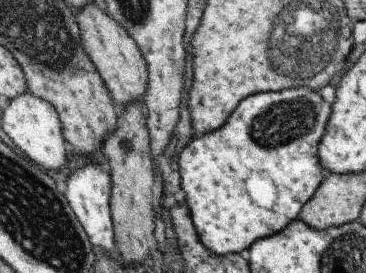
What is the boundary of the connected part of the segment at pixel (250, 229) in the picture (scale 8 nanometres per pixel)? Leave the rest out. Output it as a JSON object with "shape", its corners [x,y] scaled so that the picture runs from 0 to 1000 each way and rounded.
{"shape":[[[814,319],[814,326],[776,326],[776,333],[754,333],[754,341],[699,341],[683,348],[678,363],[661,363],[639,396],[639,407],[623,425],[623,436],[587,476],[563,484],[560,491],[516,516],[484,571],[484,601],[489,604],[492,670],[489,681],[508,707],[505,747],[514,755],[522,813],[538,853],[541,875],[574,930],[617,934],[617,930],[667,930],[675,905],[699,879],[740,864],[768,839],[776,839],[798,802],[809,806],[809,788],[822,758],[836,744],[872,670],[888,641],[883,612],[874,604],[866,571],[866,538],[888,476],[904,410],[904,385],[885,374],[866,333],[847,333],[836,319]]]}

